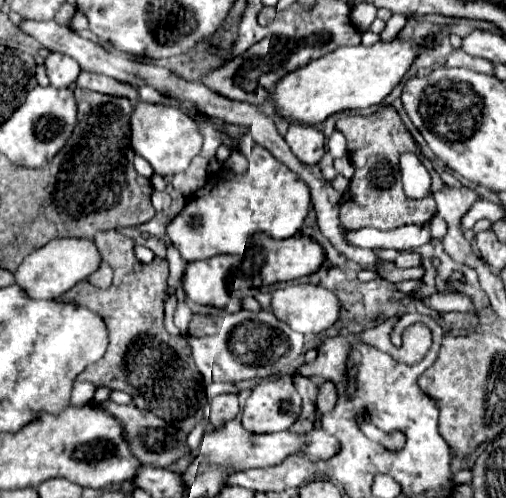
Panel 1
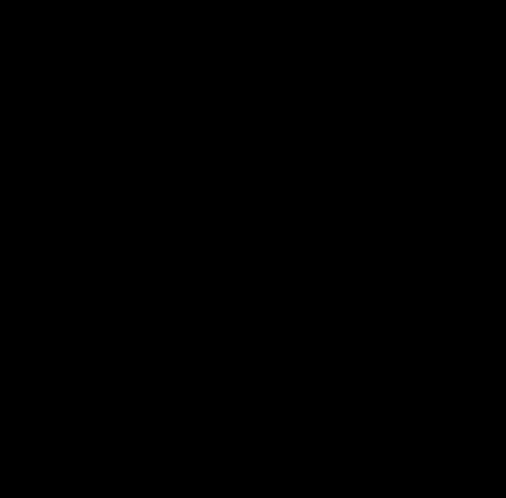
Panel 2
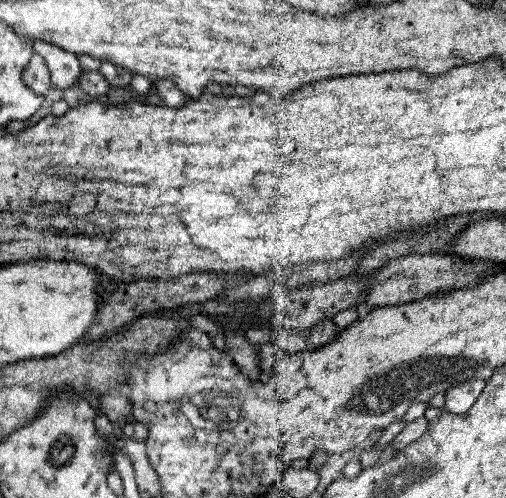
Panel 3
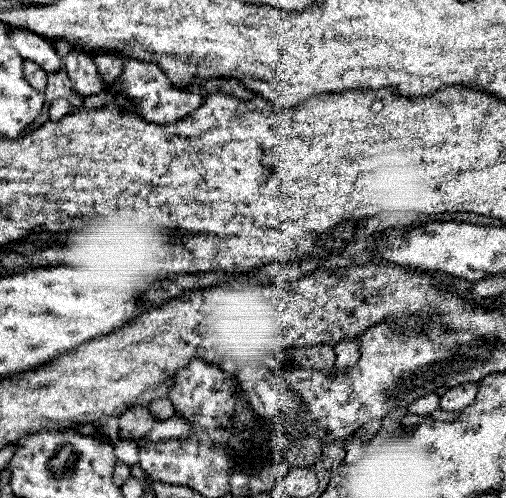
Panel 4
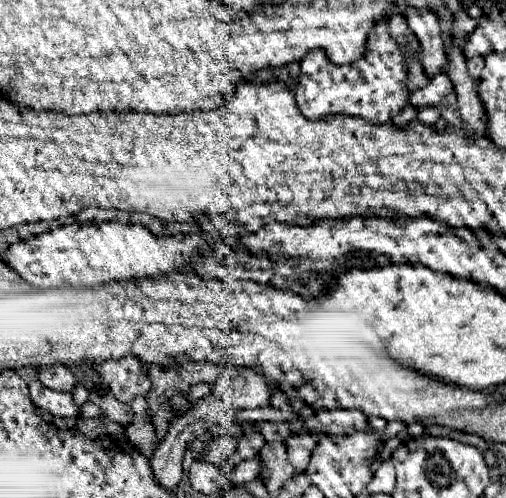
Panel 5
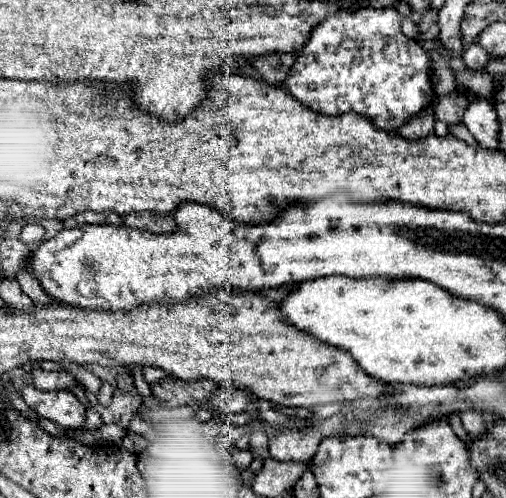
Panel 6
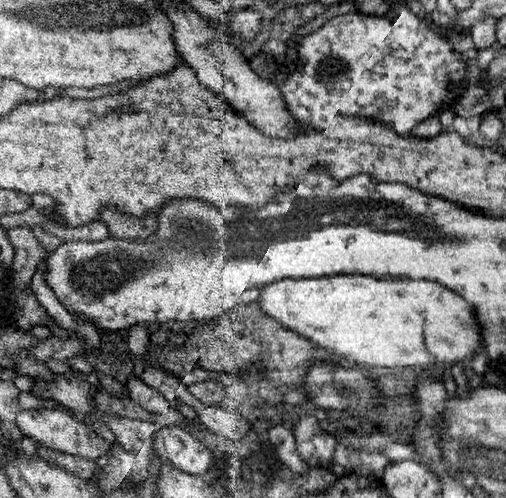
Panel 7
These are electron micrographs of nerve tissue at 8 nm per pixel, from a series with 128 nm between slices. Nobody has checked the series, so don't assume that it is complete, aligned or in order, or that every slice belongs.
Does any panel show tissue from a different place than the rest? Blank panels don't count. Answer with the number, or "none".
1

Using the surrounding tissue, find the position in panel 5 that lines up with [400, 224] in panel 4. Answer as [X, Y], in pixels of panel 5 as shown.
[105, 224]

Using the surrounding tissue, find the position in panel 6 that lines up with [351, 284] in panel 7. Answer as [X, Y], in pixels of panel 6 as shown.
[345, 293]

